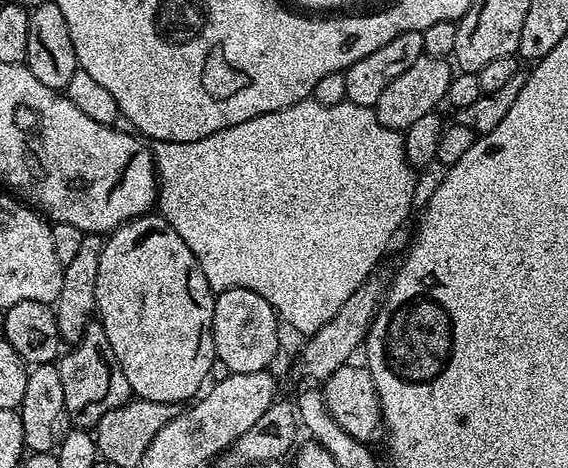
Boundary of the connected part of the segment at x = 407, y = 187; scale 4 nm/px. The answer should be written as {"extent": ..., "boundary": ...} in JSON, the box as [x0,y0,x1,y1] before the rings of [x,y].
{"extent":[154,96,416,336],"boundary":[[[311,96],[283,110],[268,112],[264,116],[244,120],[244,124],[212,132],[212,136],[204,136],[204,140],[154,142],[154,168],[158,171],[156,206],[169,226],[176,228],[176,236],[180,236],[180,240],[188,244],[192,256],[196,256],[200,272],[204,272],[204,280],[208,280],[211,290],[217,292],[228,288],[248,288],[256,292],[256,296],[264,296],[264,300],[272,304],[285,325],[287,322],[296,333],[309,336],[324,328],[324,324],[332,320],[332,316],[336,316],[340,308],[344,308],[344,300],[348,300],[348,296],[352,296],[352,292],[356,292],[356,288],[360,288],[360,284],[364,284],[375,273],[374,265],[381,260],[386,245],[405,224],[406,217],[414,206],[416,170],[406,159],[402,136],[401,130],[384,128],[372,106],[361,106],[347,101],[329,106],[320,104]]]}

